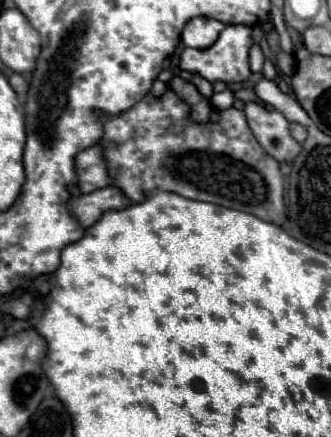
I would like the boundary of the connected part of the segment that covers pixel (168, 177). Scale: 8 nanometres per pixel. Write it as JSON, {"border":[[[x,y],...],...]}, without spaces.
{"border":[[[167,90],[161,98],[153,98],[151,94],[147,94],[131,110],[119,116],[105,116],[103,128],[105,128],[105,136],[101,144],[105,146],[109,174],[115,178],[117,186],[123,190],[123,194],[131,202],[143,202],[147,190],[163,188],[167,192],[175,192],[191,200],[213,202],[225,208],[249,212],[259,216],[261,220],[267,220],[279,226],[285,222],[283,176],[279,172],[279,164],[271,156],[263,154],[265,150],[257,144],[255,136],[249,132],[245,114],[241,110],[237,108],[221,110],[219,122],[211,122],[205,126],[195,124],[189,120],[189,108],[177,98],[175,92]]]}

